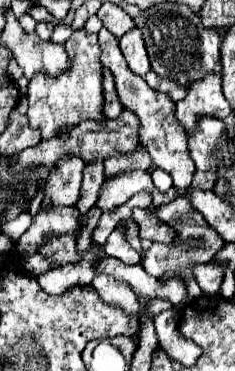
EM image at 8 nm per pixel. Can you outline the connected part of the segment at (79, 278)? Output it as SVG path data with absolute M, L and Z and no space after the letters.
M102 246L95 247L87 252L77 264L52 269L48 273L40 275L37 282L48 294L63 294L65 290L74 285L90 284L95 276L95 264L105 256L106 253Z

